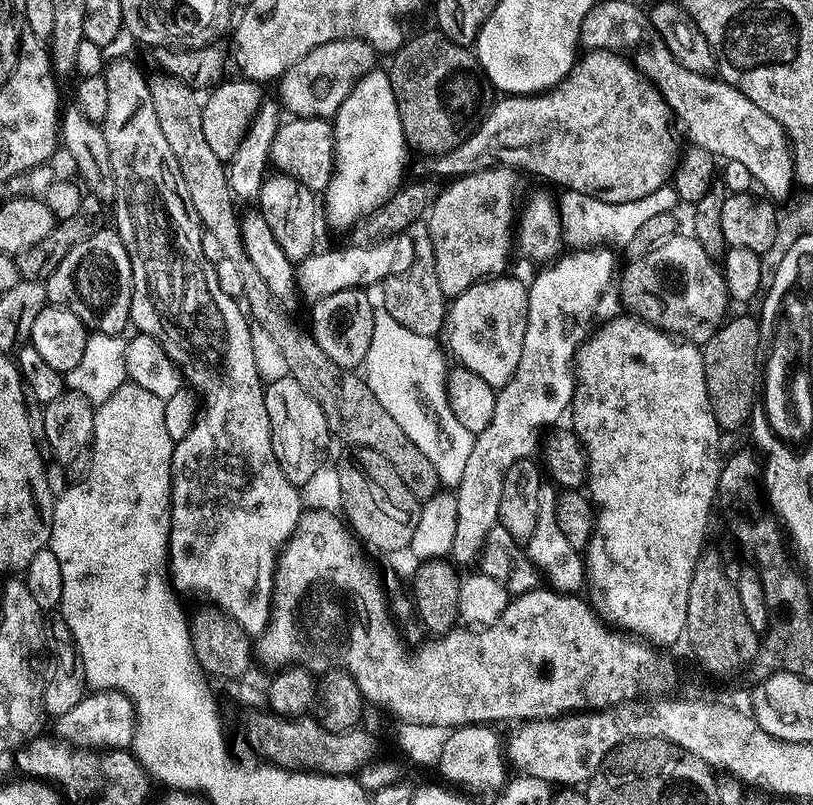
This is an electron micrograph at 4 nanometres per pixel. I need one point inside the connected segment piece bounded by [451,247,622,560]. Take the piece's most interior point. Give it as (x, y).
(563, 302)

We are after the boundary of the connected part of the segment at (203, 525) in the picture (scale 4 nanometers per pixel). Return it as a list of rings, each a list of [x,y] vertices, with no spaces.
[[[258,370],[252,376],[239,376],[233,371],[224,374],[221,380],[215,380],[215,375],[208,374],[204,380],[204,400],[202,415],[197,419],[195,426],[187,429],[184,437],[175,441],[172,450],[172,525],[168,531],[168,563],[170,565],[170,579],[173,589],[184,592],[206,592],[212,596],[211,600],[221,611],[234,618],[238,626],[248,633],[249,637],[258,638],[268,624],[272,613],[272,583],[276,577],[276,557],[285,541],[292,536],[302,515],[302,492],[297,485],[286,478],[278,458],[274,454],[272,445],[272,431],[270,430],[270,414],[266,414],[266,398],[264,390],[266,384],[259,376]]]

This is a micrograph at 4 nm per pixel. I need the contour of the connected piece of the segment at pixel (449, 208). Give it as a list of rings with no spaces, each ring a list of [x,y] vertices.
[[[497,166],[494,168],[483,168],[481,172],[471,172],[468,176],[462,176],[451,181],[449,188],[445,187],[441,191],[440,197],[434,201],[430,211],[427,213],[426,219],[428,229],[430,230],[430,238],[434,242],[434,266],[438,270],[438,286],[442,286],[442,294],[445,298],[455,298],[465,292],[470,286],[480,283],[482,280],[495,278],[505,271],[504,268],[508,264],[508,247],[511,249],[514,244],[514,213],[518,208],[518,200],[516,204],[516,176],[517,173],[511,168]]]

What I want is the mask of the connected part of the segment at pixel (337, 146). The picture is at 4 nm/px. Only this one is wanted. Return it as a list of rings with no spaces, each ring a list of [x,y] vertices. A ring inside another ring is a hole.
[[[373,70],[359,80],[350,90],[350,94],[336,111],[332,125],[332,151],[334,163],[332,177],[322,193],[322,216],[328,219],[332,228],[352,228],[368,219],[389,200],[401,187],[404,176],[404,163],[408,160],[410,149],[404,138],[402,122],[398,118],[398,102],[394,98],[392,83],[387,71]]]

